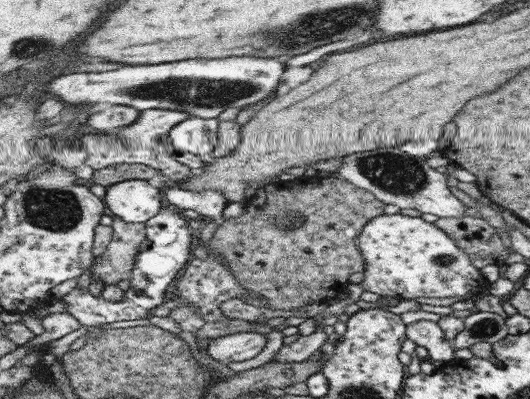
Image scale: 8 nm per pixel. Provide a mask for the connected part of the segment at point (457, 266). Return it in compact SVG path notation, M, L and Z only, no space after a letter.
M400 213L372 217L357 235L363 258L364 278L359 282L362 291L379 297L447 298L472 295L476 289L488 289L484 280L460 248L433 224L420 217Z

